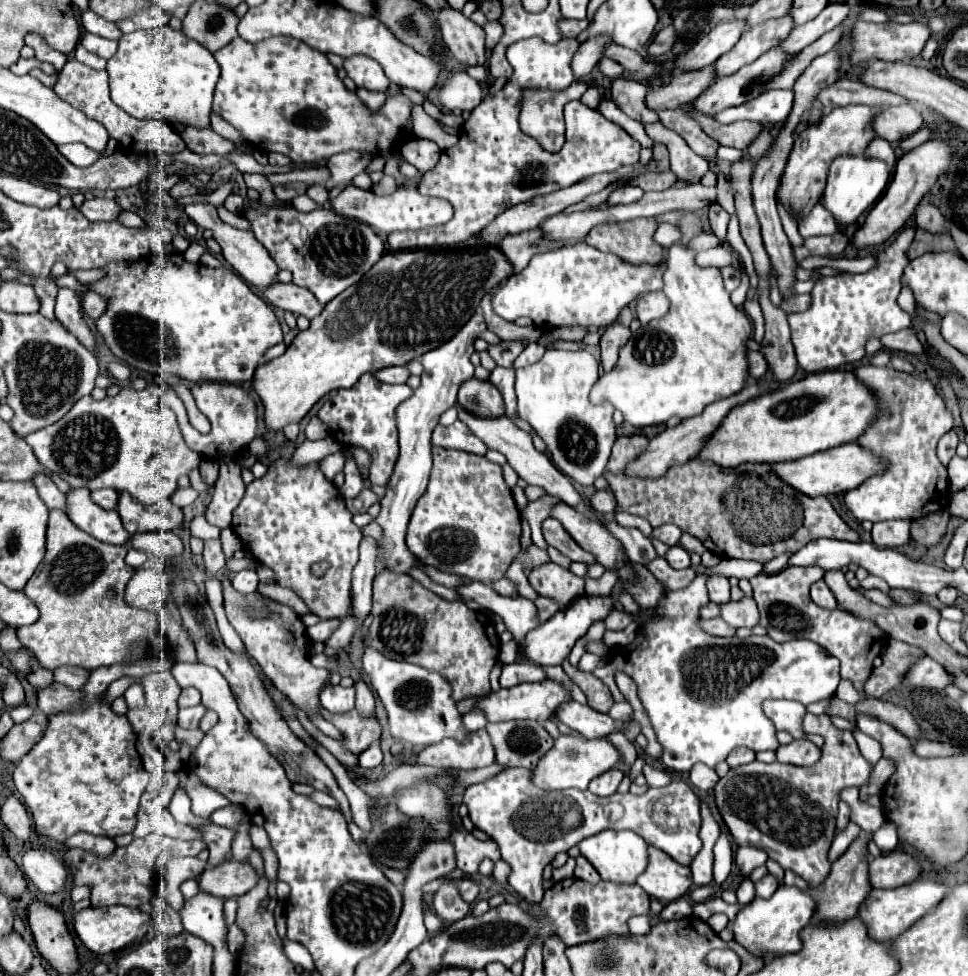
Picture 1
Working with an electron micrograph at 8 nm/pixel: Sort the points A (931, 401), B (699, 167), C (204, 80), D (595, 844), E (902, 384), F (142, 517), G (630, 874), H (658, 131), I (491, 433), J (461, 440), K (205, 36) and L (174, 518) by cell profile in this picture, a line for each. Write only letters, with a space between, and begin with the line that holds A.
A E
B H
C
D G
F L
I
J
K

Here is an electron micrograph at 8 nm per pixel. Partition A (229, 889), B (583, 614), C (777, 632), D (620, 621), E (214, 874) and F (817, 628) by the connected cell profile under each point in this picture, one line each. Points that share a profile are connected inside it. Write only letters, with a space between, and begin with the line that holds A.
A E
B
C F
D

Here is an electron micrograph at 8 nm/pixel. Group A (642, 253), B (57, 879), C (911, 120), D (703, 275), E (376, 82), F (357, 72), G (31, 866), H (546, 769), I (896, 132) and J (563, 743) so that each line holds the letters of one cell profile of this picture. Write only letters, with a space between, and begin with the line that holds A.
A
B G
C I
D
E F
H J

